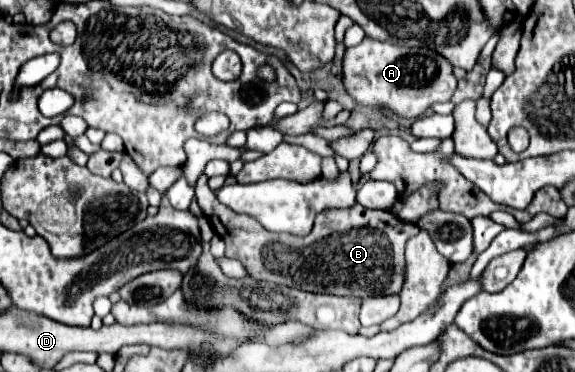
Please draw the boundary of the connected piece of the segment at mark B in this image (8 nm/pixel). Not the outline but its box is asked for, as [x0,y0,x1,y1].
[196,175,418,297]

